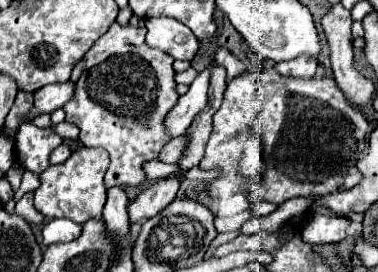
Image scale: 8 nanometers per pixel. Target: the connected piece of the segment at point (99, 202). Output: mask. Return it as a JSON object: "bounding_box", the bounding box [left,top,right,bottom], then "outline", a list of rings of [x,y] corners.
{"bounding_box":[35,148,109,222],"outline":[[[79,148],[75,150],[67,162],[49,166],[41,174],[41,186],[35,190],[35,208],[49,220],[53,218],[69,218],[73,222],[87,222],[101,218],[107,188],[103,176],[109,166],[109,156],[101,148]]]}

